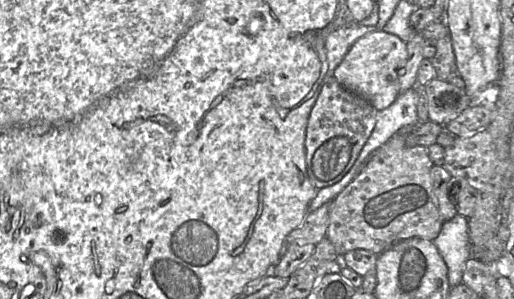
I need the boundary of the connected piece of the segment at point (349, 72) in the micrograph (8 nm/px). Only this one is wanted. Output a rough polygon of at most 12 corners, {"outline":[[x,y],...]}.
{"outline":[[403,40],[355,41],[333,75],[379,111],[400,94]]}

